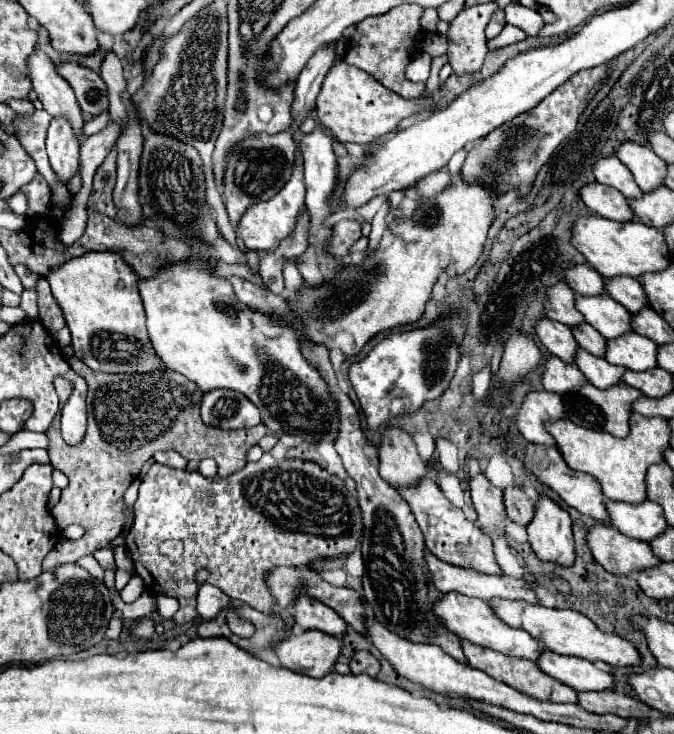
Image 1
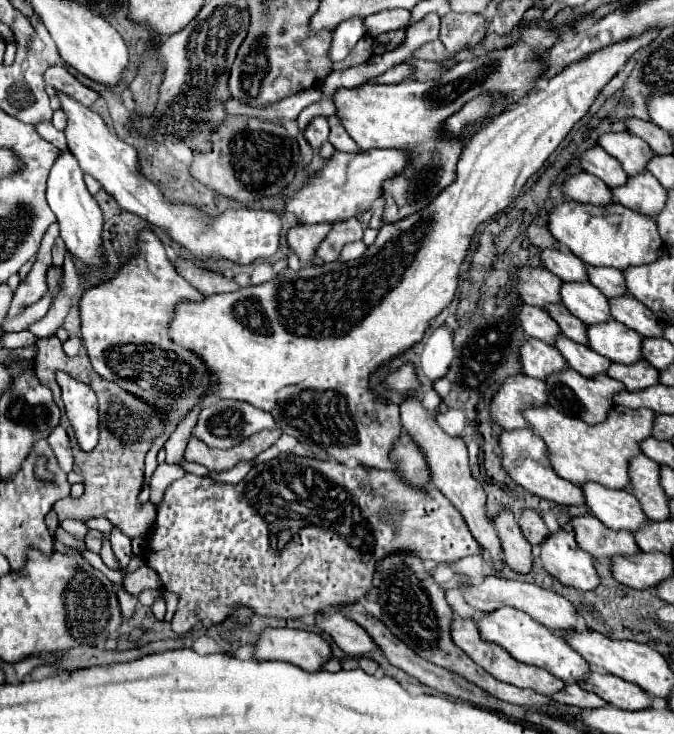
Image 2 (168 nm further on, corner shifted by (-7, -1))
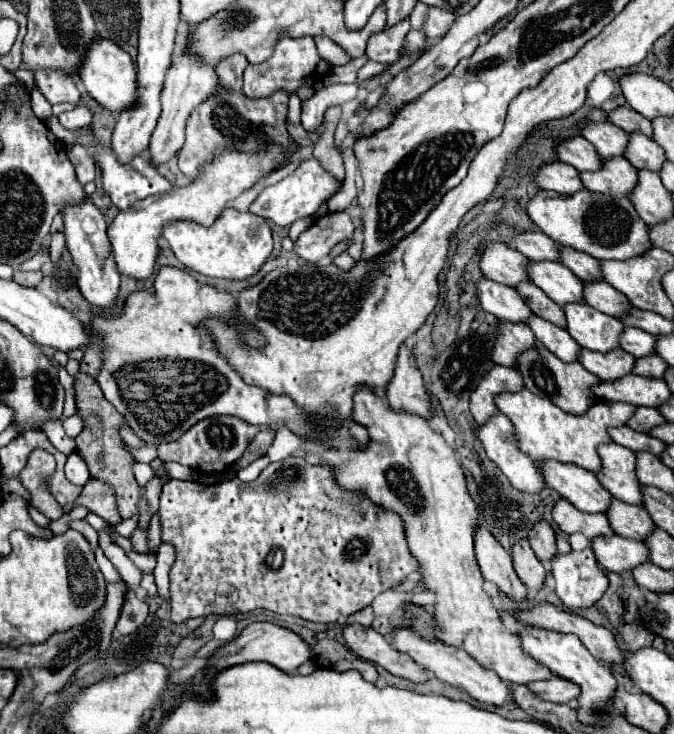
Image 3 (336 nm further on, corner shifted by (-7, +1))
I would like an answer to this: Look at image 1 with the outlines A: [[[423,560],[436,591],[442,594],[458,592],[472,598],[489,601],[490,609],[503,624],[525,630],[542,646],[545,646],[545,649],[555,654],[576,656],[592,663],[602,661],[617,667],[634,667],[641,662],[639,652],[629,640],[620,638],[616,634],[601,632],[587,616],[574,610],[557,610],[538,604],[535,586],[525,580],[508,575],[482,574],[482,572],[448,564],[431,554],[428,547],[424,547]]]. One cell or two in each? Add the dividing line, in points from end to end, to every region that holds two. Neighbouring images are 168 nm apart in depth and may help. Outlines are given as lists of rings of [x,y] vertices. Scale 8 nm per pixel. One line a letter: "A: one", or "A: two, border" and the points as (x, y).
A: two, border (489, 601), (494, 597), (500, 597), (525, 599), (532, 603), (537, 603)

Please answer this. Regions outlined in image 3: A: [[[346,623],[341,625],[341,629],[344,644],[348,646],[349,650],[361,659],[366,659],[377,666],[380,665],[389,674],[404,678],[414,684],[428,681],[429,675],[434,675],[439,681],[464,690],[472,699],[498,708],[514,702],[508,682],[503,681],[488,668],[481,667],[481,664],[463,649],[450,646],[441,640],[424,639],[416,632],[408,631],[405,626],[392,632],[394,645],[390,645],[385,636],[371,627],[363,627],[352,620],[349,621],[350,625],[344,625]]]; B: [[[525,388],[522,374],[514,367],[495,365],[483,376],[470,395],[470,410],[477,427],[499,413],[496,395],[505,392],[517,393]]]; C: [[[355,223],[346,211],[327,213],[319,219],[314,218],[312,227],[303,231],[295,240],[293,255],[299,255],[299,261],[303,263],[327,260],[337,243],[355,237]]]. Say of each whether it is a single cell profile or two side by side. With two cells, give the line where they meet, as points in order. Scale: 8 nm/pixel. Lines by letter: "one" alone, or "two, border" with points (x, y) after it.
A: two, border (393, 645), (397, 650), (407, 655), (428, 675)
B: one
C: one

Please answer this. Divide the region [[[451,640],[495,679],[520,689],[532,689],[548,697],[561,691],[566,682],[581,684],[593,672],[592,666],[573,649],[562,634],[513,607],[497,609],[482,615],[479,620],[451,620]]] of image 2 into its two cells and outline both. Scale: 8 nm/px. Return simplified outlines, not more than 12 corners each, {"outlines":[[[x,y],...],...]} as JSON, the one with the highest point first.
{"outlines":[[[513,607],[482,615],[484,641],[581,684],[592,666],[562,634]],[[473,618],[451,620],[451,640],[503,683],[548,697],[566,684],[484,641]]]}

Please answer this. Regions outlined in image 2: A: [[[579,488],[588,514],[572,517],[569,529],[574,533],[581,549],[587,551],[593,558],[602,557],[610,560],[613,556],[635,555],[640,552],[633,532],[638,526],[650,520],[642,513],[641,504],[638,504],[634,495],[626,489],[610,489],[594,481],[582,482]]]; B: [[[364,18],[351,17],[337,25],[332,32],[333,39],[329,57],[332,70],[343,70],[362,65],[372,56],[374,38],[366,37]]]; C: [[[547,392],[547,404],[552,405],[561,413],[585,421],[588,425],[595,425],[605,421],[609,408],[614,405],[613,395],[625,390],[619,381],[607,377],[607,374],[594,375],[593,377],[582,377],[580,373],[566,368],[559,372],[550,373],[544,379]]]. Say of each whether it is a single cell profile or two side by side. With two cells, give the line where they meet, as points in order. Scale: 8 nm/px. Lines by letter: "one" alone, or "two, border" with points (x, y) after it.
A: two, border (588, 514), (598, 519), (606, 527), (629, 530), (632, 533)
B: two, border (365, 36), (343, 58), (332, 62)
C: one

